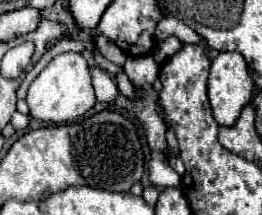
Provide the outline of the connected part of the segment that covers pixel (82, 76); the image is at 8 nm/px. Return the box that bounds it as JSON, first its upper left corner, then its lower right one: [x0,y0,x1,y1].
[26,52,96,124]

